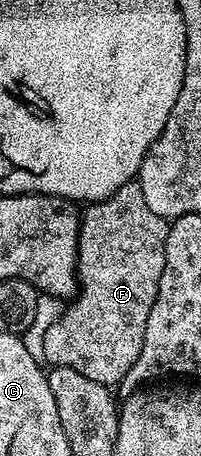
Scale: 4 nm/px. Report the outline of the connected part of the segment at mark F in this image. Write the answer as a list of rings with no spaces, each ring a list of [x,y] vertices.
[[[137,182],[119,186],[115,194],[106,200],[90,203],[86,208],[89,209],[80,213],[81,229],[77,239],[79,291],[72,297],[59,322],[54,322],[51,330],[47,330],[47,338],[43,338],[44,363],[55,368],[71,366],[71,370],[95,382],[116,386],[127,370],[135,366],[135,358],[139,358],[139,350],[143,350],[147,318],[151,314],[151,306],[155,306],[157,283],[159,278],[163,278],[169,224],[166,217],[155,214],[155,210],[147,206],[147,198],[143,198],[143,190]]]

